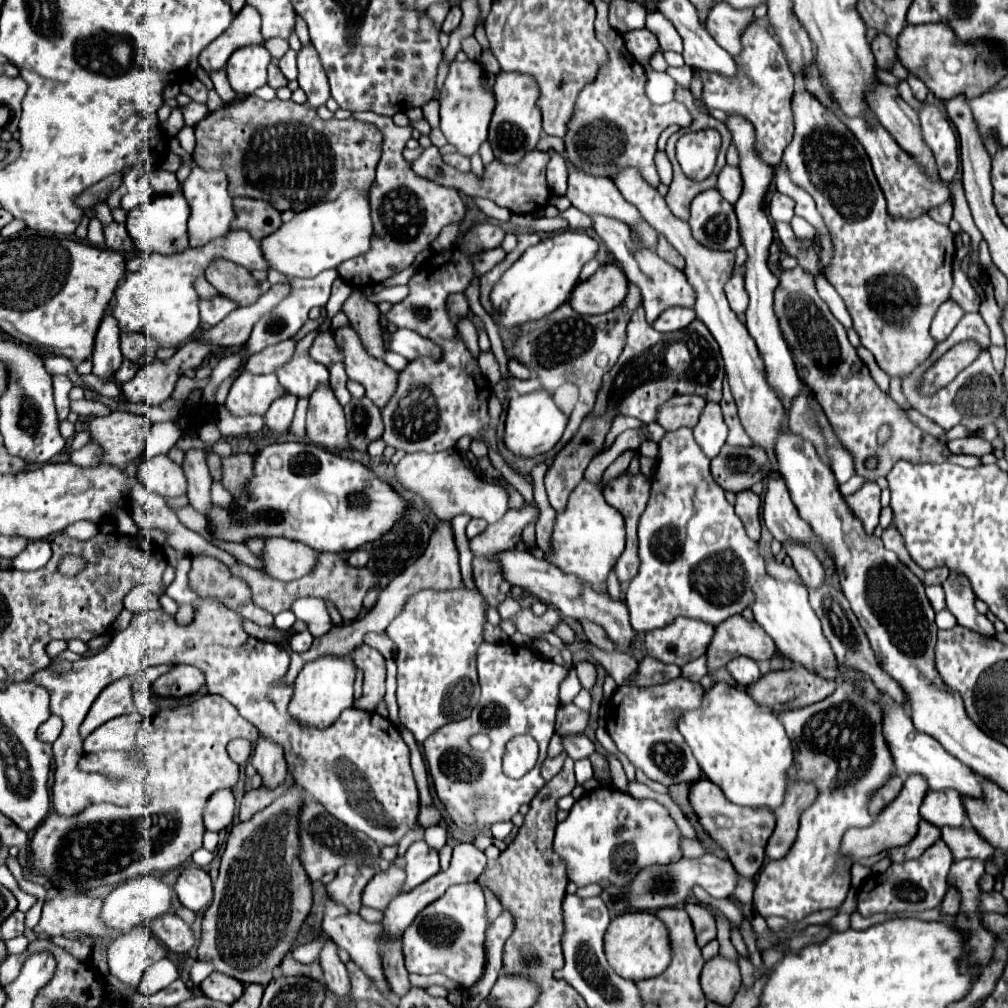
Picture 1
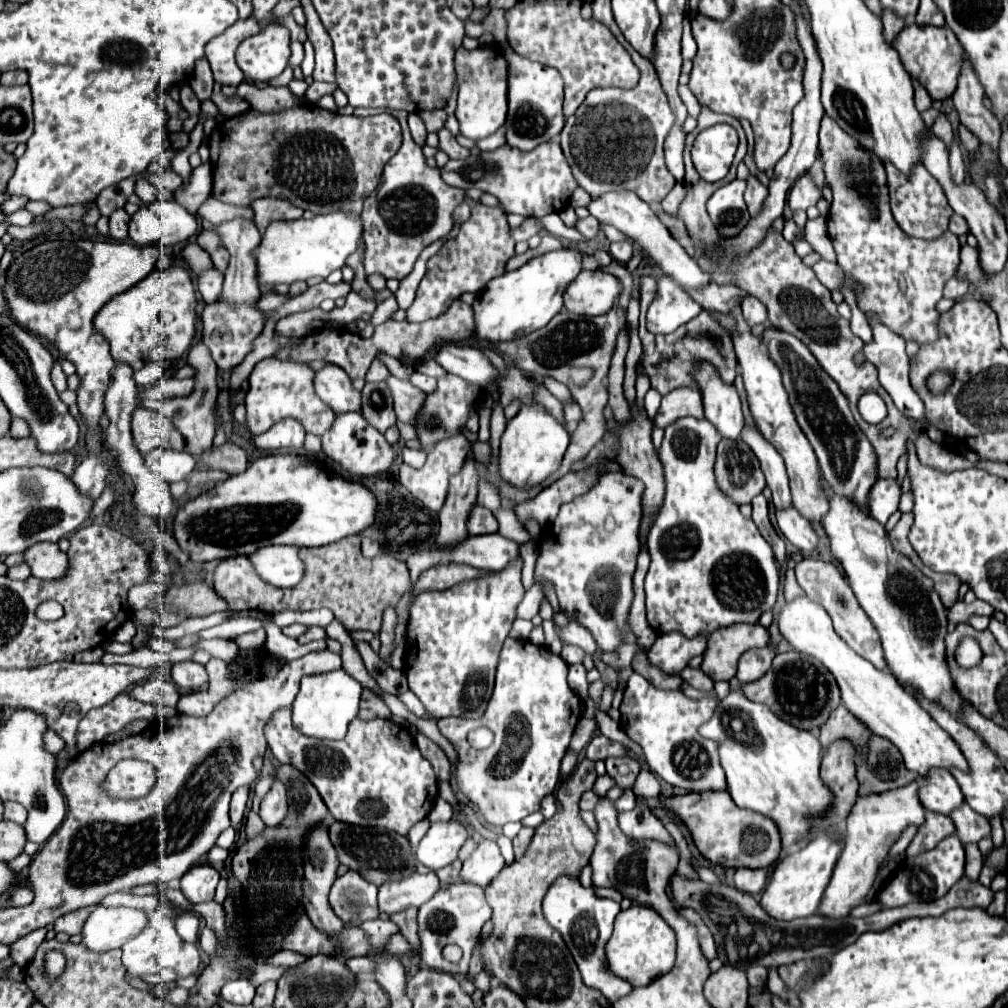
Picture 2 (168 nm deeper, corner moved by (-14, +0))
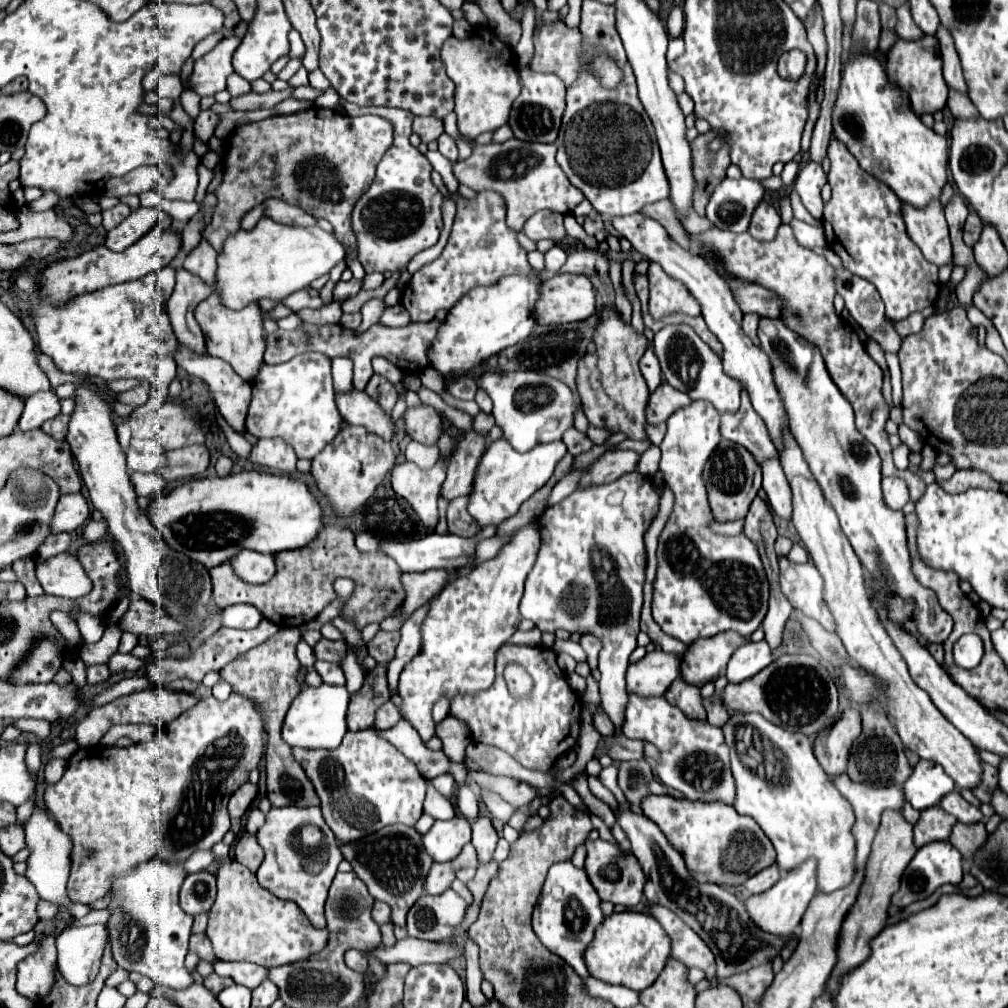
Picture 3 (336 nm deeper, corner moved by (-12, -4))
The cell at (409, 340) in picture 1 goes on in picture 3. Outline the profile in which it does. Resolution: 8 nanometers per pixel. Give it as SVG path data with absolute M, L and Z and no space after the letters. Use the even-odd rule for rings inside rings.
M532 370L484 372L480 378L476 378L476 386L490 394L494 402L492 416L496 426L500 426L502 436L518 452L528 452L538 444L562 440L562 434L574 426L578 404L572 390L548 374L538 374Z

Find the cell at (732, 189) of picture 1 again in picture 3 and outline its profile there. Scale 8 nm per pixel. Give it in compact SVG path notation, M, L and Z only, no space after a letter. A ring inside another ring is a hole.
M760 202L760 206L754 210L754 216L752 216L748 232L756 240L770 242L770 240L776 238L776 232L780 228L780 224L782 224L782 220L780 220L778 210L768 202Z

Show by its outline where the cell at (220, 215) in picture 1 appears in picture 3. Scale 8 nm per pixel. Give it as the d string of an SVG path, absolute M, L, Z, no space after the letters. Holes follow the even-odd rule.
M210 294L204 302L200 302L194 310L196 322L200 324L206 340L206 350L212 356L218 356L226 360L238 376L244 380L254 380L260 372L260 366L264 364L264 350L266 350L266 332L262 328L262 312L258 304L250 304L242 310L228 310L220 306L220 300L216 294Z

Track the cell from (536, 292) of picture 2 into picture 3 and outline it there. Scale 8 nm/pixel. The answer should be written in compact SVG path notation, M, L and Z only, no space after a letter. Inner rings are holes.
M506 276L498 284L472 288L448 310L436 342L428 348L430 366L442 376L462 376L490 356L524 340L536 326L534 304L540 282L540 276Z

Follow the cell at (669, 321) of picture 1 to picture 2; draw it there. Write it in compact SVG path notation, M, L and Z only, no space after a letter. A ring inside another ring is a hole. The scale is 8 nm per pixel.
M658 278L658 292L648 308L648 330L652 334L670 334L702 312L674 280Z

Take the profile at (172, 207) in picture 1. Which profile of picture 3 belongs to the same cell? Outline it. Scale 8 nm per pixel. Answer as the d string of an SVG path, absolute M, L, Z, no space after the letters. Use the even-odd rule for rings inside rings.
M136 208L130 212L128 218L124 218L116 228L112 228L106 234L104 246L112 252L122 252L128 246L132 246L136 240L140 240L154 224L162 224L164 228L172 226L172 218L166 216L158 208Z

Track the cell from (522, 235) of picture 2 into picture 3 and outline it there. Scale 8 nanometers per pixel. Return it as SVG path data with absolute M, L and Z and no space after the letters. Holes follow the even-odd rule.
M540 210L534 216L528 218L528 222L524 224L522 230L528 238L532 240L542 240L542 238L550 238L550 240L562 240L566 238L566 230L564 230L564 214L554 212L554 210Z

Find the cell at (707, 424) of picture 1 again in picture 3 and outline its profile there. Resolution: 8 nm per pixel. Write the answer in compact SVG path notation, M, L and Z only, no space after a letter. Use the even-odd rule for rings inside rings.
M688 324L664 326L654 334L654 354L660 360L664 380L676 390L686 392L692 400L708 400L716 406L716 410L728 412L740 406L740 382L724 374L722 358L714 354L714 350L700 340L700 336Z

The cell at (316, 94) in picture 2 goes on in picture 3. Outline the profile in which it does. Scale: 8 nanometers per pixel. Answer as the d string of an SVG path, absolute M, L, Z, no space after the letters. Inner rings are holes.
M320 68L314 70L314 72L310 72L310 86L312 86L312 88L318 88L318 90L326 90L326 88L330 86L328 78L322 74Z

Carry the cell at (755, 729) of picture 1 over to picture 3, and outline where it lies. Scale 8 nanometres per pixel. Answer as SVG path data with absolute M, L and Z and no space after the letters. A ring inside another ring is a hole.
M732 714L722 730L730 746L732 774L736 780L734 808L754 818L770 838L778 854L776 864L780 870L790 872L808 858L814 858L820 892L846 888L856 874L856 840L852 834L856 818L848 800L842 798L814 758L810 738L776 728L760 718L760 714Z

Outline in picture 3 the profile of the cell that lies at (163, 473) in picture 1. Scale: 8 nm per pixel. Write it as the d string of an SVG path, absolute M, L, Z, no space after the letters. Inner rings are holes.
M132 438L130 454L126 452L126 460L130 470L134 472L156 472L156 468L166 464L166 454L156 440Z

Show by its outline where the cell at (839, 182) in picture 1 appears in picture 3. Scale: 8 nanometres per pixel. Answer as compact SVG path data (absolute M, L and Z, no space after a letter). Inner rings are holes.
M840 140L830 142L828 158L828 182L832 186L832 196L824 204L822 216L828 246L842 258L844 268L876 286L886 304L886 316L894 322L916 310L932 306L940 292L938 268L920 254L920 248L906 234L900 198L896 198L888 186L860 170L856 158L852 158Z

